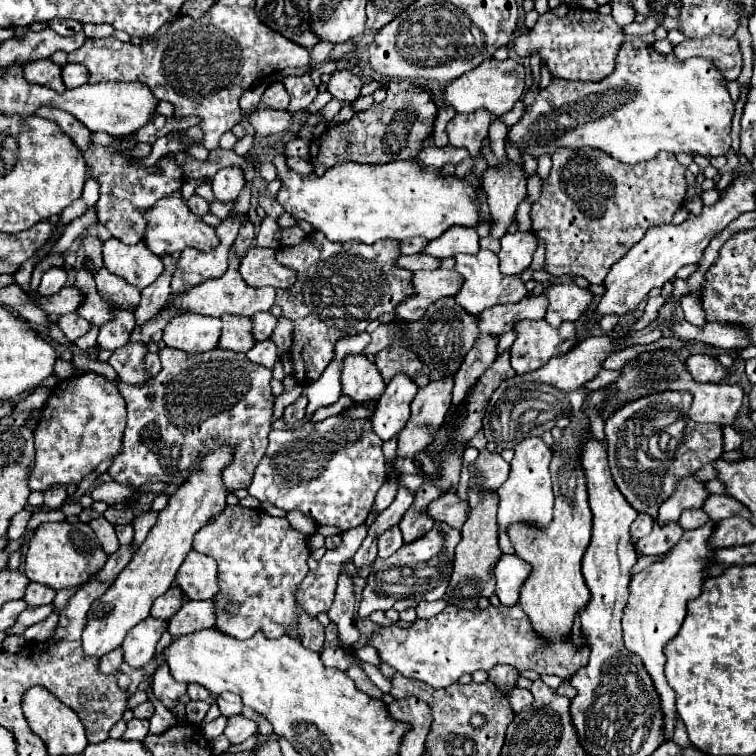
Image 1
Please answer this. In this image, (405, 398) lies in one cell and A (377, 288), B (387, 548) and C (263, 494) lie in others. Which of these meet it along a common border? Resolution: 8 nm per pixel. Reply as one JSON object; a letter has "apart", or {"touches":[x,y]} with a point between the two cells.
{"A":"apart","B":"apart","C":{"touches":[374,431]}}

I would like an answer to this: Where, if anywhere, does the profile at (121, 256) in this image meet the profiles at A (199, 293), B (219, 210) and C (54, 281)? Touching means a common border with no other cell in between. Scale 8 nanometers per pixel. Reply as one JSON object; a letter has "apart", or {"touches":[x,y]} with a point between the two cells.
{"A":"apart","B":"apart","C":"apart"}

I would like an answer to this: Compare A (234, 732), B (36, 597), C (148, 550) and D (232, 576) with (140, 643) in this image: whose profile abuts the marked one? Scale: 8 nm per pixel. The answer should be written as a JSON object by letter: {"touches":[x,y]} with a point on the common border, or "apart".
{"A":"apart","B":"apart","C":{"touches":[130,630]},"D":"apart"}

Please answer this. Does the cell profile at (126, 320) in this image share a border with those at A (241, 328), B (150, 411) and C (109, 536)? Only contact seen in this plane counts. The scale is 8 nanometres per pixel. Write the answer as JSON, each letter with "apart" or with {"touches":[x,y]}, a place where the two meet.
{"A":"apart","B":"apart","C":"apart"}

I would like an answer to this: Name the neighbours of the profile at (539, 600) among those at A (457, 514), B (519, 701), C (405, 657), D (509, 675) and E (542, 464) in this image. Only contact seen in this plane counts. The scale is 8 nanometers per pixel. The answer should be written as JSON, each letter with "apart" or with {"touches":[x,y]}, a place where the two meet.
{"A":"apart","B":"apart","C":{"touches":[534,630]},"D":"apart","E":{"touches":[553,500]}}

